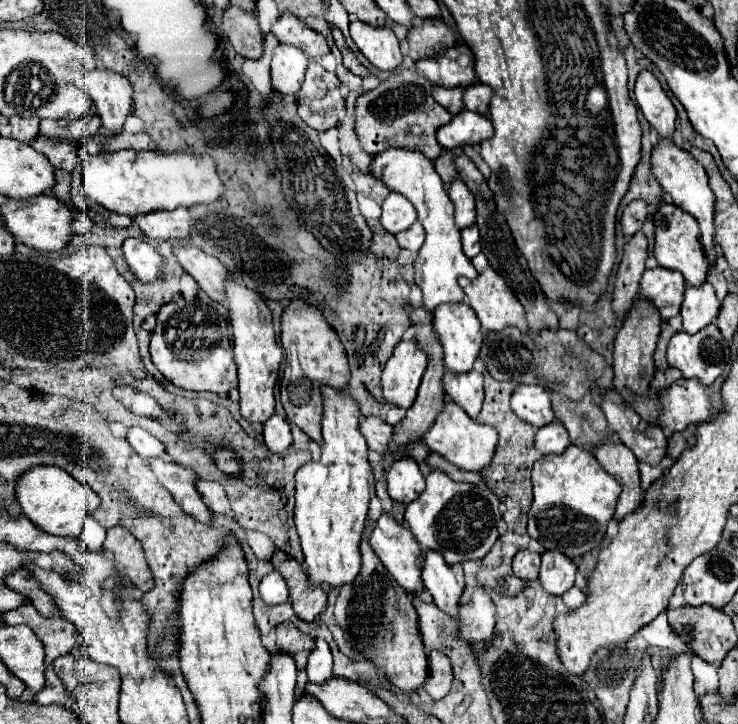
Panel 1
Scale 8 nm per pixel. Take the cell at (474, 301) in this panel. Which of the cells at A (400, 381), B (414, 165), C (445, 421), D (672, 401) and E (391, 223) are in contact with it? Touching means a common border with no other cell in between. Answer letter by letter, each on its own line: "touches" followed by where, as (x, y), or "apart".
A: apart
B: touches (461, 287)
C: apart
D: apart
E: apart

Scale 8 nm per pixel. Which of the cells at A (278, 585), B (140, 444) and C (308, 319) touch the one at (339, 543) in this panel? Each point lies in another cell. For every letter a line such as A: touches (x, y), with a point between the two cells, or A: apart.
A: apart
B: apart
C: touches (322, 403)

